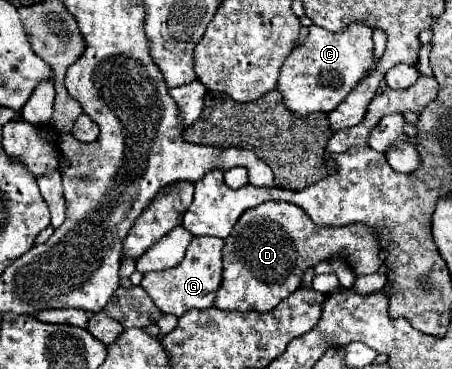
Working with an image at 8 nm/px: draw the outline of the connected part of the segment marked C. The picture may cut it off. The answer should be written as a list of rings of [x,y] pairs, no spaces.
[[[359,21],[349,23],[349,27],[337,33],[311,25],[307,39],[291,51],[279,73],[277,91],[281,93],[285,107],[293,115],[311,115],[317,111],[331,113],[337,109],[337,105],[351,93],[351,89],[375,63],[371,35],[373,27]]]

